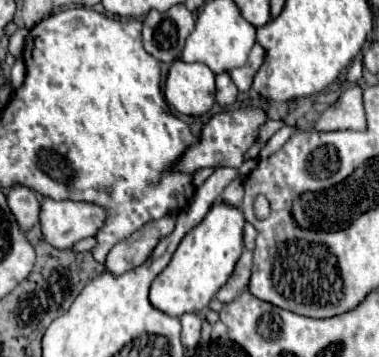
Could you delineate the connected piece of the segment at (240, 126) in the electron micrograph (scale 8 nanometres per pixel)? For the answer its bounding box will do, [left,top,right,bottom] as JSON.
[173,107,267,173]

